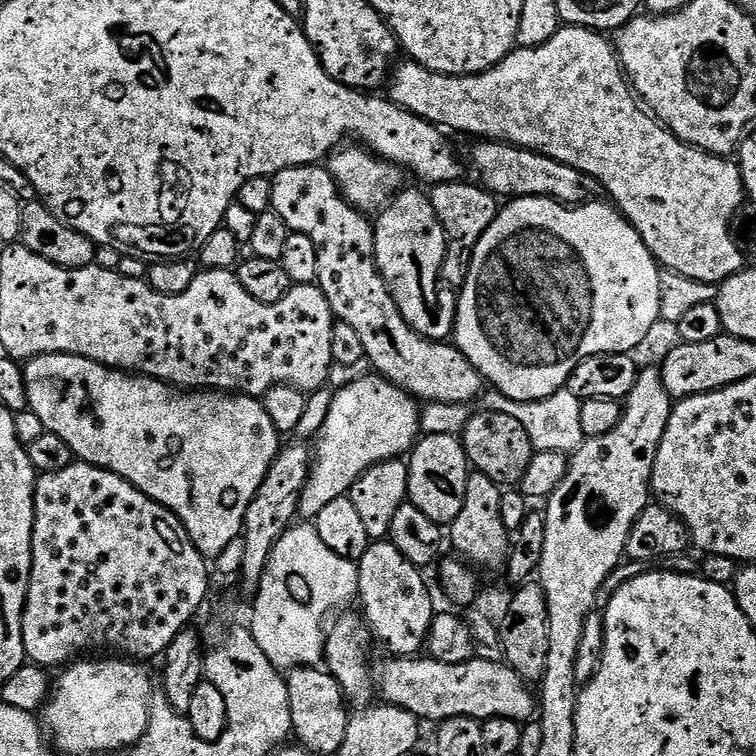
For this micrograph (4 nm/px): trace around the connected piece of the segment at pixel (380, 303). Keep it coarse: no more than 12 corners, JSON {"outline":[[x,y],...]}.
{"outline":[[314,164],[271,177],[271,211],[318,250],[318,286],[367,363],[417,401],[486,381],[402,318],[373,221]]}

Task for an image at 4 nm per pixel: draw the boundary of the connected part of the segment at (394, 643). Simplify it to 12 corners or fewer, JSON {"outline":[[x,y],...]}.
{"outline":[[390,542],[358,562],[358,604],[396,658],[425,651],[434,609]]}

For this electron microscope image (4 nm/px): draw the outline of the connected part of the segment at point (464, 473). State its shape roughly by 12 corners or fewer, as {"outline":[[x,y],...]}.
{"outline":[[425,435],[408,500],[441,526],[462,510],[470,465],[460,436]]}

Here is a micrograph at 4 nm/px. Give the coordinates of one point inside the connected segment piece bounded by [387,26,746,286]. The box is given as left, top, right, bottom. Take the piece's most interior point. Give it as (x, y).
(569, 99)

